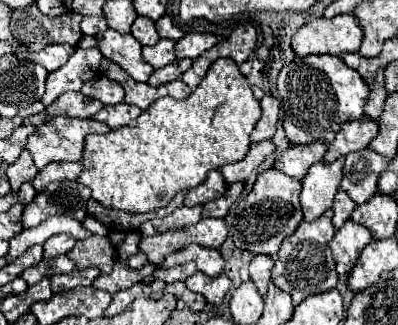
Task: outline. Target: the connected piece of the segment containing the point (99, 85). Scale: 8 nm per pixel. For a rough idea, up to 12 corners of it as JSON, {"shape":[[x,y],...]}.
{"shape":[[102,78],[86,82],[80,92],[114,106],[124,100],[122,86]]}

